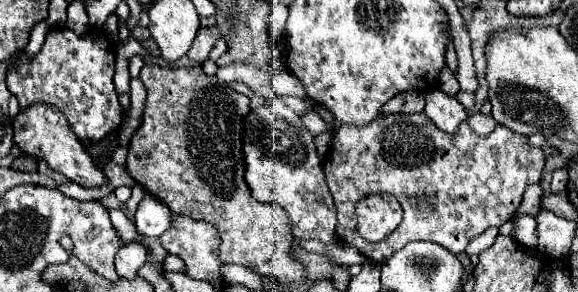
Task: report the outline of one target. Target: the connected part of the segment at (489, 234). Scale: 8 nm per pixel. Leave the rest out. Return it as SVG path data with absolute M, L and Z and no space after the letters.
M490 227L481 235L472 239L467 245L465 253L469 257L478 256L485 247L489 247L493 241L495 241L495 237L499 235L498 227Z

